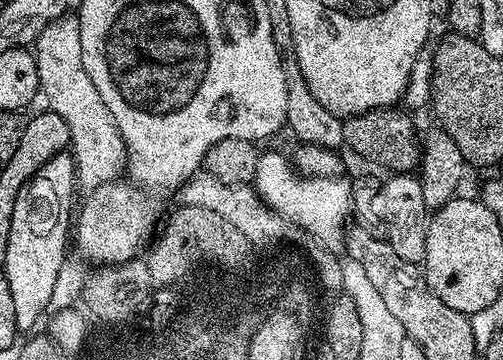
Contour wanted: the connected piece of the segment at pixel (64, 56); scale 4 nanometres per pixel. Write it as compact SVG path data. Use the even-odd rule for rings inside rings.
M68 16L58 18L46 26L41 36L33 43L33 55L36 62L37 76L39 77L39 91L45 103L46 109L52 110L65 124L69 124L69 136L71 137L70 149L77 169L77 186L93 187L108 176L115 178L115 172L123 162L123 154L127 151L125 140L117 128L117 120L113 120L113 112L101 100L101 92L97 92L93 80L89 80L89 72L85 72L85 64L81 61L81 28L78 17Z

